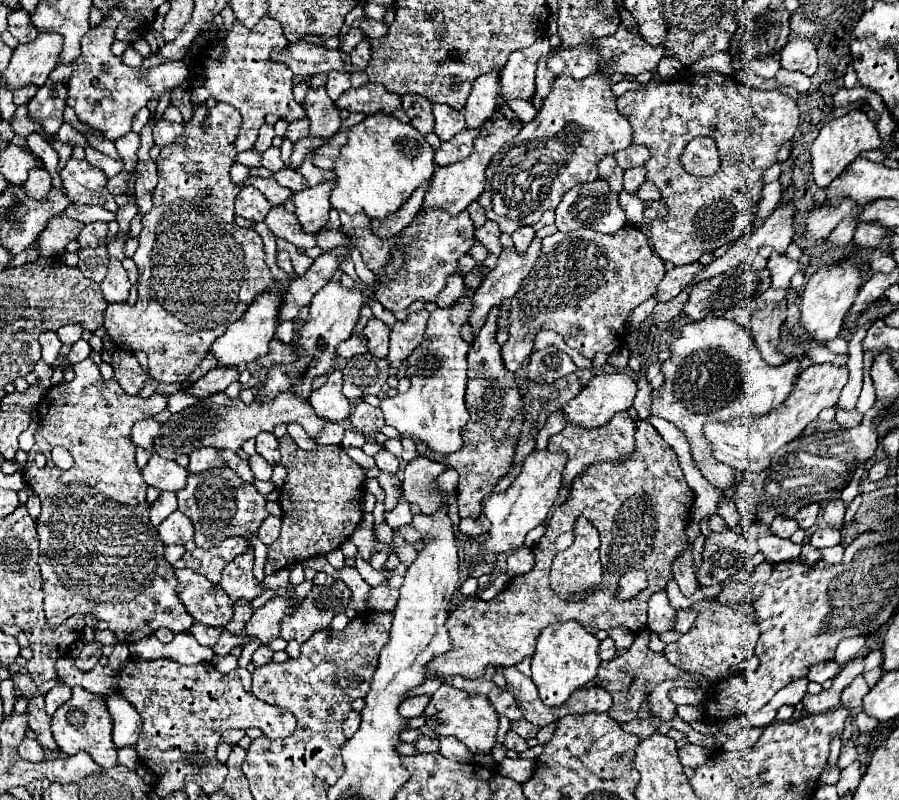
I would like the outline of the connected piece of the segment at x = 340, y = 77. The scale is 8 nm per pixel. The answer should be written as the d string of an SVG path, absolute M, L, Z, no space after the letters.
M331 71L325 87L327 87L327 95L335 101L335 99L339 99L339 95L343 91L347 91L351 87L351 75L345 75L341 71Z

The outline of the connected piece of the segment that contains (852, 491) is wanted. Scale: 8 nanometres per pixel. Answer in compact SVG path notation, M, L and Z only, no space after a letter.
M861 463L859 467L857 467L857 471L855 471L855 475L853 475L853 481L843 489L841 492L841 499L846 503L847 506L861 493L861 489L859 489L859 481L861 481L861 475L863 475L863 471L865 471L865 463Z

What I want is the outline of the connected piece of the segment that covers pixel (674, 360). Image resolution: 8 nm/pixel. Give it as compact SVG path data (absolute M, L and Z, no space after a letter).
M723 317L689 323L683 327L681 337L671 343L673 355L663 365L663 385L653 391L651 415L677 425L685 433L691 445L693 461L697 463L703 477L717 489L733 487L733 469L715 461L711 443L705 439L705 423L739 417L745 423L779 407L795 387L797 375L801 373L799 365L807 357L801 339L795 335L789 335L787 339L781 337L779 349L791 359L781 367L771 367L763 361L749 331Z

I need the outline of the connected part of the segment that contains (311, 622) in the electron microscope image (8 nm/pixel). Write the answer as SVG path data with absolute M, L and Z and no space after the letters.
M337 579L333 587L313 585L297 611L281 621L279 637L285 641L297 641L299 645L305 643L315 631L327 629L333 617L345 611L349 599L351 591L341 579Z

